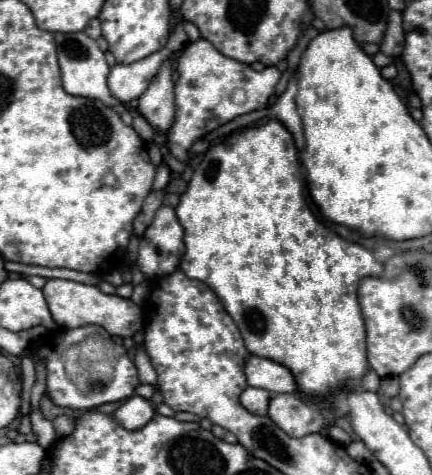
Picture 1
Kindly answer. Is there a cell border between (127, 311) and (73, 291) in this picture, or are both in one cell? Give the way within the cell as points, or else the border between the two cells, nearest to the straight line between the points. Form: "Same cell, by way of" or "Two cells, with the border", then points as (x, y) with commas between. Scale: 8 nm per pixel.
Same cell, by way of (100, 298)

